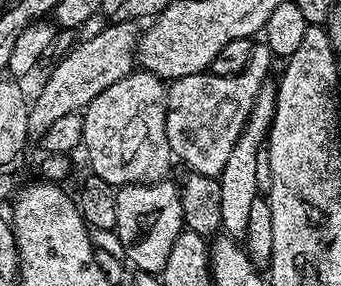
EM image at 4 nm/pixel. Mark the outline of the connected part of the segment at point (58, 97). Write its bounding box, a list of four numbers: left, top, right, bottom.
[28,21,140,139]

